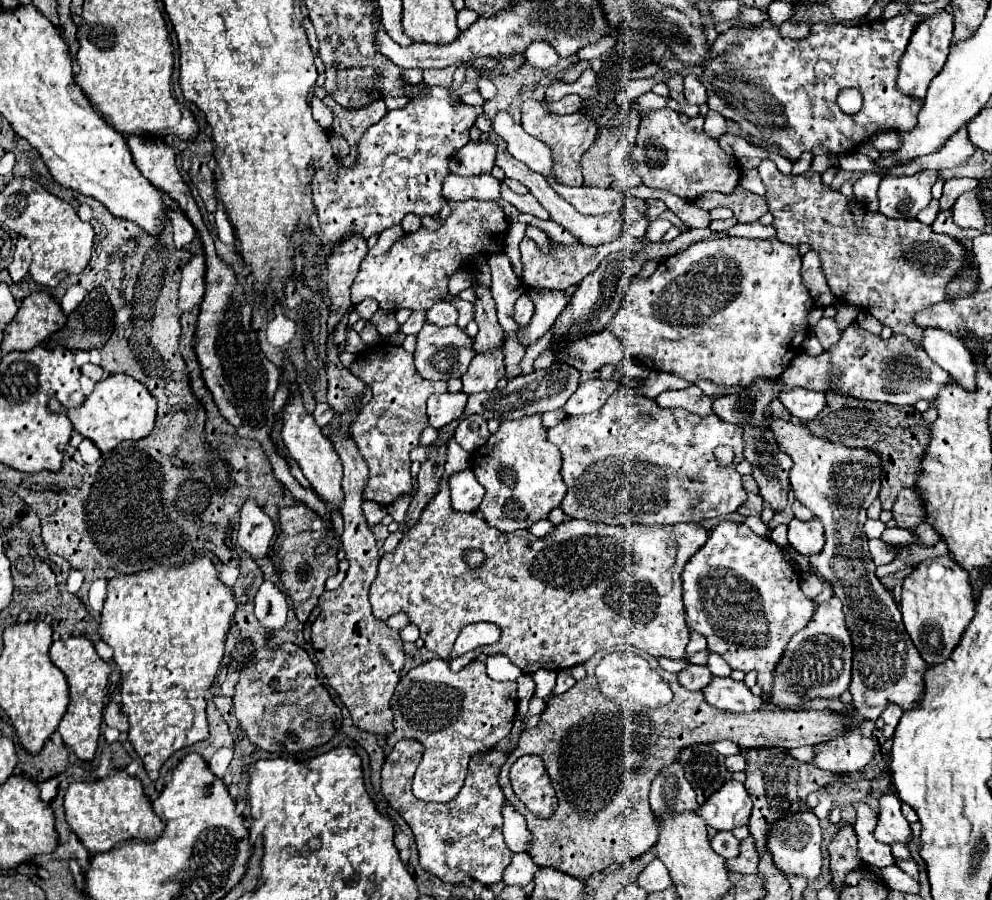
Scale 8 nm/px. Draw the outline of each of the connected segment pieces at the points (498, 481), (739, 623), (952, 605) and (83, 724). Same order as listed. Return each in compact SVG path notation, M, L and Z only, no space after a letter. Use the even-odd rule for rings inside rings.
M524 416L520 420L502 422L498 434L500 436L496 438L490 436L488 442L474 452L472 470L478 482L486 488L486 496L478 510L492 528L514 532L520 528L530 528L538 520L546 520L548 514L560 506L566 496L566 484L560 474L562 456L560 450L548 442L540 416ZM534 466L538 476L534 476ZM542 466L544 484L540 482Z
M720 522L720 524L710 532L708 542L688 560L688 564L684 566L684 572L682 572L682 600L684 600L684 610L686 610L686 624L688 624L688 628L700 632L700 634L706 638L706 642L708 642L708 650L720 654L720 656L728 662L728 666L730 666L732 670L742 670L742 672L752 672L752 670L754 670L754 672L756 672L756 682L758 682L758 686L762 688L766 700L772 698L772 690L770 690L770 688L772 688L772 684L774 684L774 670L776 670L776 666L778 666L778 662L780 662L780 658L782 658L782 654L784 654L784 650L786 650L786 644L790 642L790 638L794 636L794 632L802 630L802 628L812 620L814 610L816 610L816 608L814 608L814 602L802 594L802 590L800 590L800 574L798 574L798 570L784 558L784 552L780 550L780 546L776 546L776 544L774 544L772 540L768 540L768 538L756 536L756 534L754 534L746 524L742 524L742 522Z
M936 556L920 562L906 578L902 586L900 612L914 646L926 664L946 662L952 650L958 646L964 630L974 616L974 596L970 588L968 574L954 564L950 556Z
M72 636L66 642L54 640L50 646L50 658L52 662L64 672L70 684L70 704L64 714L64 718L58 724L58 732L64 740L64 744L80 758L80 760L92 760L98 736L100 736L100 722L102 722L102 710L104 710L104 698L110 677L110 666L96 654L94 644L84 636Z

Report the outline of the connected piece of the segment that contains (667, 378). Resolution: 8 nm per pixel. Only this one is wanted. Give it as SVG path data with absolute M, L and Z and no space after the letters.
M650 372L646 376L646 380L644 380L644 384L636 392L640 392L642 396L656 398L660 392L666 392L666 390L682 390L686 386L688 386L688 382L684 378L674 376L674 374L668 374L668 372Z

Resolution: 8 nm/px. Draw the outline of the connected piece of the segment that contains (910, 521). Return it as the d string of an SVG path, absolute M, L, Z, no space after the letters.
M914 488L902 490L896 496L896 502L892 506L892 516L896 520L896 526L906 528L906 530L912 530L912 528L916 528L916 524L924 522L922 512L924 512L924 508L922 508L920 496L916 494Z

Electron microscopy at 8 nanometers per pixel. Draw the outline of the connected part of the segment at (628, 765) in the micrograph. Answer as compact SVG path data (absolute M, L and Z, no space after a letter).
M604 650L596 652L586 664L588 676L578 682L574 688L564 692L564 696L550 698L546 704L546 710L540 716L540 722L532 730L524 730L518 742L518 748L510 752L506 764L500 770L500 788L504 790L506 800L512 804L512 790L508 790L508 770L510 766L526 754L536 754L542 758L544 768L550 776L550 782L558 796L558 810L548 818L540 820L536 824L528 824L534 828L528 828L532 832L532 848L530 856L536 860L538 866L550 866L564 874L570 874L574 878L588 878L594 872L602 872L610 868L612 864L624 864L630 862L648 848L652 848L658 840L658 824L654 820L654 814L648 804L648 790L652 780L656 778L656 772L664 764L672 764L674 758L680 756L680 752L686 746L692 744L712 744L718 740L730 740L736 742L740 748L796 748L806 744L820 744L824 740L830 740L840 732L840 728L846 728L854 716L832 716L832 712L808 712L808 710L768 710L762 708L760 712L752 714L734 714L724 712L718 708L712 708L706 704L702 692L692 692L680 686L676 674L670 674L664 670L662 678L670 684L674 690L674 698L660 708L642 708L634 712L624 712L624 706L608 702L608 698L602 696L594 668L604 658Z

